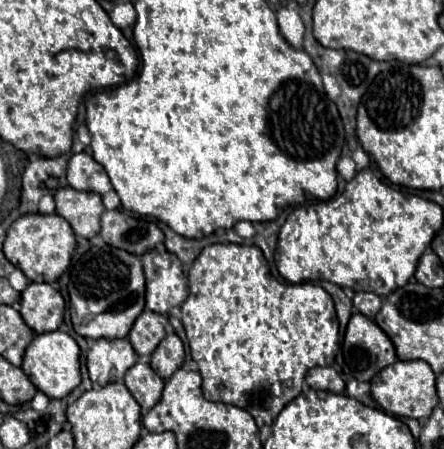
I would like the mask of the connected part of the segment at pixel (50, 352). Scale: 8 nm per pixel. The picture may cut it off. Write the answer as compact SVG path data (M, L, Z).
M61 330L39 334L39 336L33 338L29 348L25 350L21 368L25 370L25 374L33 382L33 386L37 390L41 390L45 396L49 396L49 398L65 398L81 382L79 346L69 334L65 334Z

